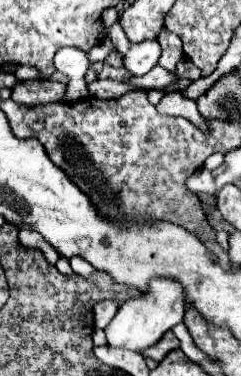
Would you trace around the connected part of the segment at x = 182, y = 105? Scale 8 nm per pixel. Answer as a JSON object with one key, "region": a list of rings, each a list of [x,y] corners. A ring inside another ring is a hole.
{"region":[[[171,92],[161,98],[161,102],[155,106],[157,112],[161,114],[171,114],[171,116],[183,116],[191,120],[191,124],[199,126],[201,130],[209,130],[209,122],[199,114],[195,100],[189,100],[181,96],[181,92]]]}

